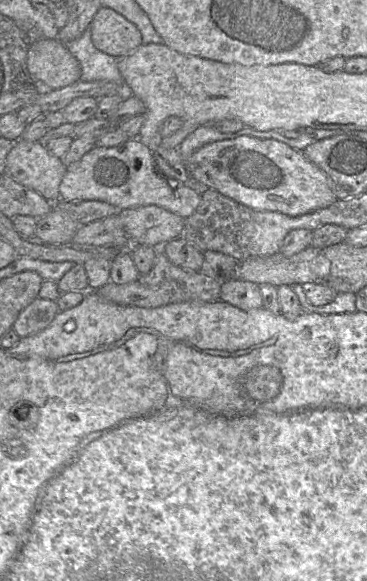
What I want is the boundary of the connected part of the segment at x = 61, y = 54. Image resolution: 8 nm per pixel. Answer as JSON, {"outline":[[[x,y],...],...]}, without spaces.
{"outline":[[[42,38],[28,48],[27,69],[30,75],[52,90],[81,80],[81,66],[57,38]]]}

